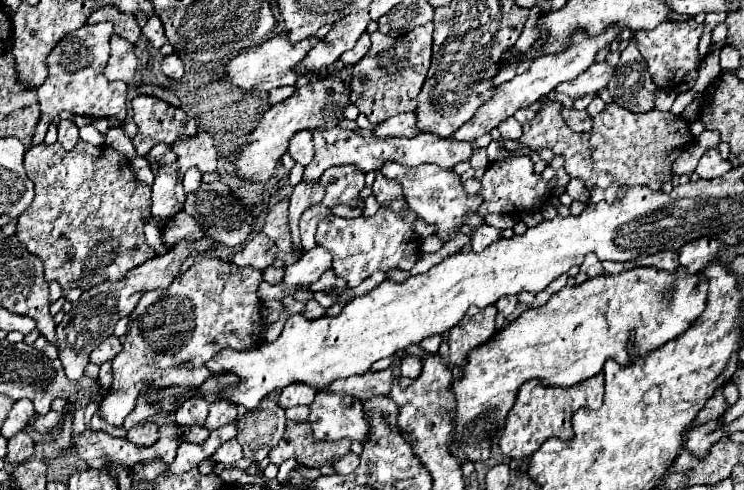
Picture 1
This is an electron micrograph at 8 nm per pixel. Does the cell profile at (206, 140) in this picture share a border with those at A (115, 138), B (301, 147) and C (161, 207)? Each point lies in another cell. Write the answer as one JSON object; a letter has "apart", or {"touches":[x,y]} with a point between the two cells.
{"A":"apart","B":"apart","C":{"touches":[177,170]}}

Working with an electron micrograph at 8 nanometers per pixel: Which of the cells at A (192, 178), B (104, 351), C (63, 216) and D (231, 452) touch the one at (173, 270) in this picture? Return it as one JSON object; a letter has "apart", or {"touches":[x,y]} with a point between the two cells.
{"A":"apart","B":{"touches":[98,345]},"C":{"touches":[123,276]},"D":"apart"}

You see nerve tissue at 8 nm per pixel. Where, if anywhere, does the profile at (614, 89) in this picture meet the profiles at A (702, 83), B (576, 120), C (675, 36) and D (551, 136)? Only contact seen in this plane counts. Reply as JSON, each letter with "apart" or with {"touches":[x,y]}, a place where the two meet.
{"A":"apart","B":"apart","C":{"touches":[646,65]},"D":{"touches":[631,110]}}

